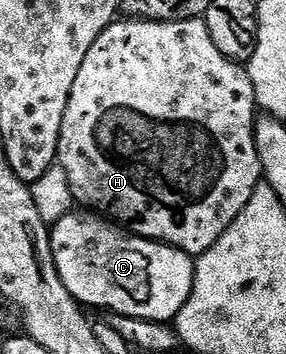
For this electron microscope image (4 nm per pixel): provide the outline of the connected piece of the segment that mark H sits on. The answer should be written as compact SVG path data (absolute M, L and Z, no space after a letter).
M122 18L109 24L100 34L100 38L92 42L92 50L88 50L84 63L80 65L80 74L76 74L76 82L72 82L68 110L64 110L64 126L60 126L57 163L61 164L64 174L68 174L68 186L72 186L75 205L129 230L135 236L143 236L145 240L153 240L160 244L169 244L170 247L179 248L181 252L187 252L190 257L197 258L216 243L220 234L224 234L224 230L228 230L240 210L248 206L256 186L262 180L262 167L256 154L254 137L254 121L259 112L252 78L246 73L243 65L224 58L224 54L216 50L216 42L212 42L212 34L208 34L205 19L152 22Z

